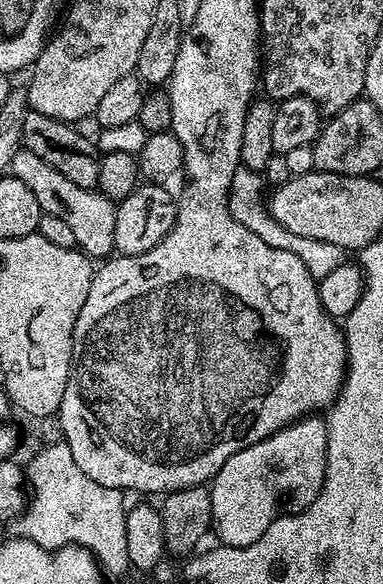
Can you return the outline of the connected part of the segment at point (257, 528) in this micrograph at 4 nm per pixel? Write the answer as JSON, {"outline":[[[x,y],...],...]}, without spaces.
{"outline":[[[303,417],[264,437],[264,441],[232,453],[208,484],[215,540],[223,547],[252,545],[281,515],[308,509],[326,480],[327,449],[325,418]]]}

